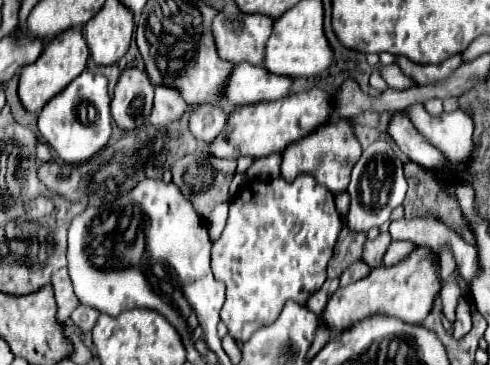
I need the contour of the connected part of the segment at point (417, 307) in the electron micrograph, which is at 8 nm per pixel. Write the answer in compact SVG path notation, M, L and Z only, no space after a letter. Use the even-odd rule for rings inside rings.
M418 247L404 261L392 267L376 267L370 271L368 277L348 287L340 287L330 297L324 313L320 315L318 327L326 329L330 337L338 337L342 329L348 329L348 325L354 325L354 321L362 321L374 313L388 313L390 317L398 317L408 323L420 323L428 315L432 301L440 289L442 283L436 265L436 255L428 247Z

